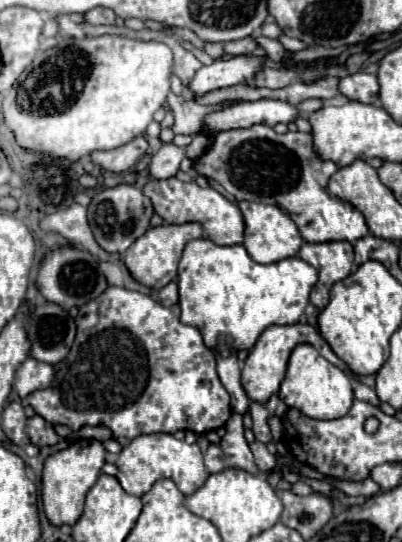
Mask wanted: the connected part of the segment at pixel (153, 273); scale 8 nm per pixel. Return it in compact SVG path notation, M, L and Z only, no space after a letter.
M162 224L156 228L150 228L144 236L140 236L132 248L128 248L128 252L124 252L122 260L126 264L126 268L130 270L132 278L138 280L140 284L148 286L148 288L164 288L168 282L172 282L176 278L176 268L178 268L178 260L182 256L184 246L190 240L202 238L204 230L200 224Z

